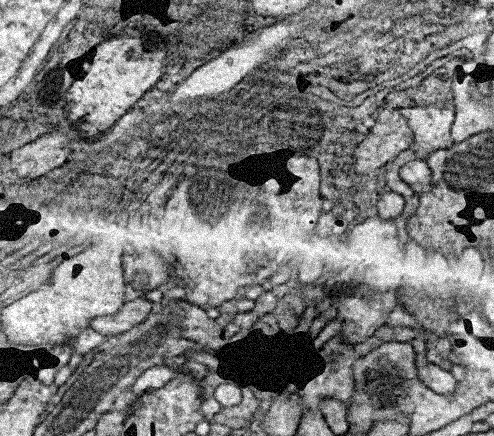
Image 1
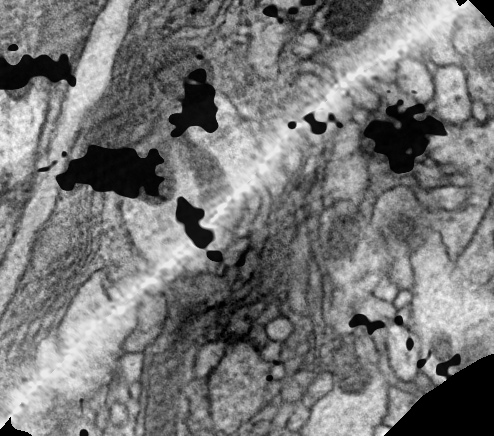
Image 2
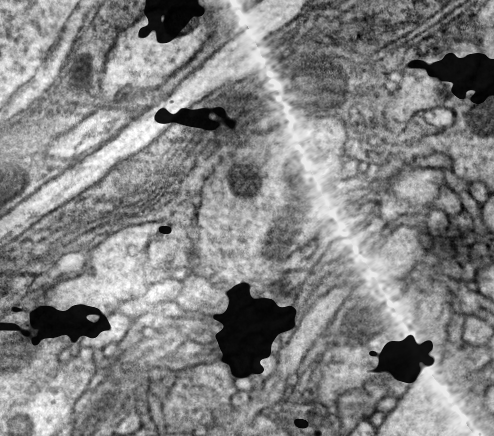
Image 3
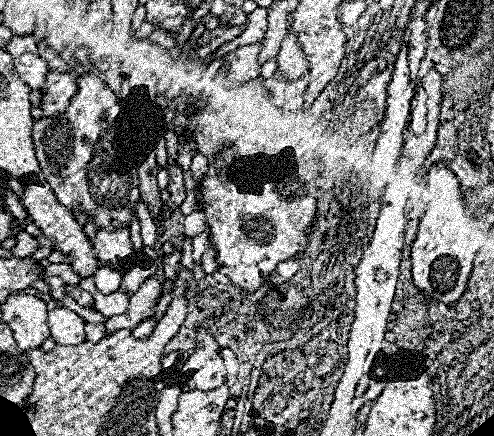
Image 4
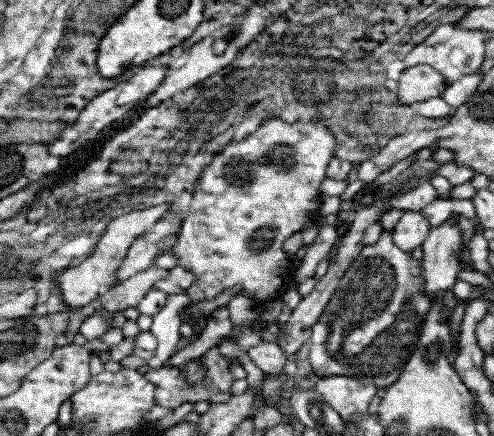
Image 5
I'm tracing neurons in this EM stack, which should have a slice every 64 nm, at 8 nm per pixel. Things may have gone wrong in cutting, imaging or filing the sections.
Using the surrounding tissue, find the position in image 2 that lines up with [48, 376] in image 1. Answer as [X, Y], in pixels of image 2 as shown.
[121, 417]

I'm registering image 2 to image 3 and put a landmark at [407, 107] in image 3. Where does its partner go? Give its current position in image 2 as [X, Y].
[270, 50]

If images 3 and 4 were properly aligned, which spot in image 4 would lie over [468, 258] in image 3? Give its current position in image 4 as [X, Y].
[59, 274]

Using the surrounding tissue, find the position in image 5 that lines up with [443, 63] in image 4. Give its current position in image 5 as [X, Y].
[32, 155]

